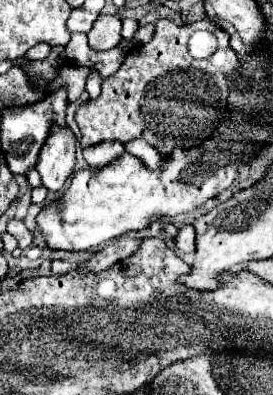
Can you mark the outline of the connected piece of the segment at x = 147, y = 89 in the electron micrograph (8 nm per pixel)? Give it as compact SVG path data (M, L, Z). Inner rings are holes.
M158 19L154 37L144 45L132 47L126 53L120 69L114 75L104 79L100 97L88 99L78 105L76 123L82 133L80 145L90 147L90 145L104 143L104 141L112 141L112 139L120 141L120 143L128 143L132 139L146 139L148 145L152 145L162 157L170 157L170 153L174 149L186 151L190 147L198 147L206 139L210 139L210 135L214 135L214 131L216 131L214 127L224 121L226 113L230 113L230 109L228 109L230 81L234 77L238 77L240 63L238 63L238 57L236 57L234 49L230 47L228 39L230 39L230 35L224 29L216 27L208 19L190 23L190 25L176 25L170 19ZM198 29L212 31L218 37L218 49L214 51L214 55L210 55L206 59L194 59L188 53L188 39Z

